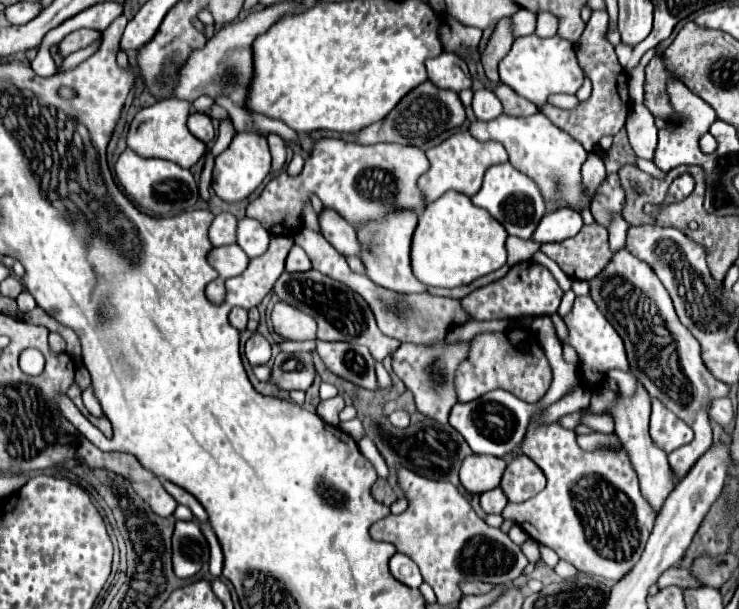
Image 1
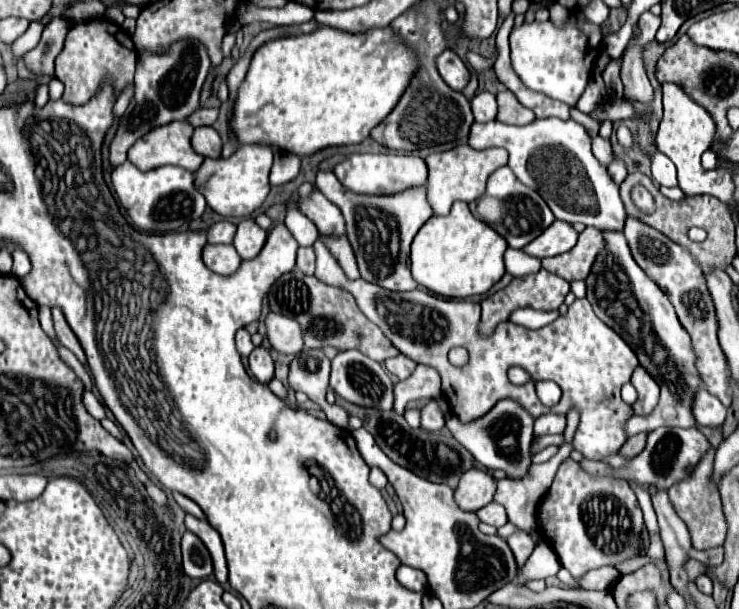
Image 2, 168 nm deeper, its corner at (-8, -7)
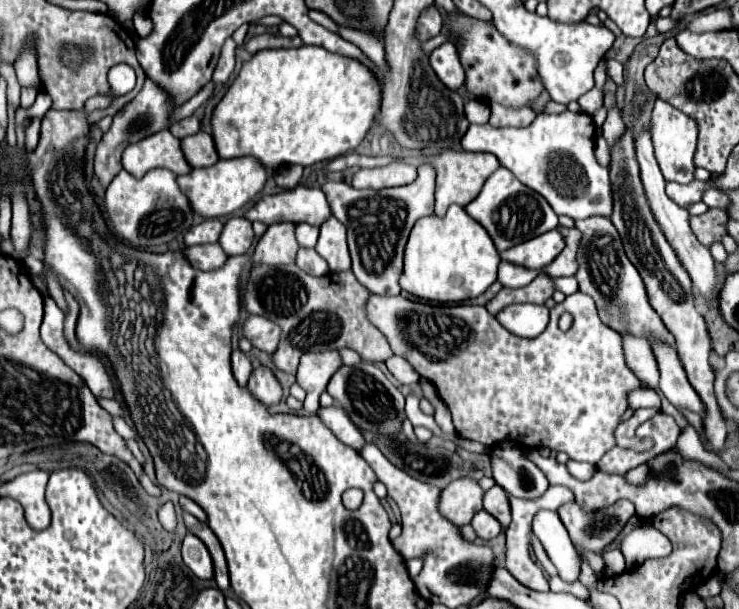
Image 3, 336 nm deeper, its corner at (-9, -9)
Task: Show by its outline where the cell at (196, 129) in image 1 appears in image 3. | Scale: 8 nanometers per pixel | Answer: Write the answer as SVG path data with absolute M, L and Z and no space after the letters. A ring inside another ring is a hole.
M199 131L197 135L189 135L181 139L181 147L191 167L211 167L213 163L219 161L215 141L209 133Z

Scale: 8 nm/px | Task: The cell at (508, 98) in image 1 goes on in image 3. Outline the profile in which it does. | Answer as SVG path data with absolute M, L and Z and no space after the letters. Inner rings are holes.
M491 103L491 119L493 127L527 127L533 123L537 113L531 107L505 107L499 103Z

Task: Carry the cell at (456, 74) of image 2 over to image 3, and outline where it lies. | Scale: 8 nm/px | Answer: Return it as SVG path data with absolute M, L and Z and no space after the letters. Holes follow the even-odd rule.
M443 43L431 53L431 67L449 89L461 89L465 85L465 71L453 43Z

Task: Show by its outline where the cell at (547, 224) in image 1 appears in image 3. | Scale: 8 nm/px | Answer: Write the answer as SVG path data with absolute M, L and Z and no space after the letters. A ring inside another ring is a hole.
M553 229L535 239L519 243L517 247L501 251L501 259L541 271L563 251L563 247L565 247L565 239L563 239L561 231Z

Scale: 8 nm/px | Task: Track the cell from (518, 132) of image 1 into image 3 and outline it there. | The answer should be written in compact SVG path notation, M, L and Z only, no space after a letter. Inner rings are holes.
M539 113L537 119L523 129L495 129L489 123L471 125L461 139L461 145L465 151L487 151L497 155L501 165L507 167L523 185L543 195L557 215L567 215L577 221L595 215L609 219L613 213L609 167L599 165L595 157L595 125L587 113Z

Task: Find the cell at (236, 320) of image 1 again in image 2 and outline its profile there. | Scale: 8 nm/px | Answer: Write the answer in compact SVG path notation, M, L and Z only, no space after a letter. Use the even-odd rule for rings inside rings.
M240 329L240 331L236 333L236 349L238 349L238 353L240 353L242 359L246 359L246 357L252 353L254 345L252 345L250 333L248 333L246 329Z

